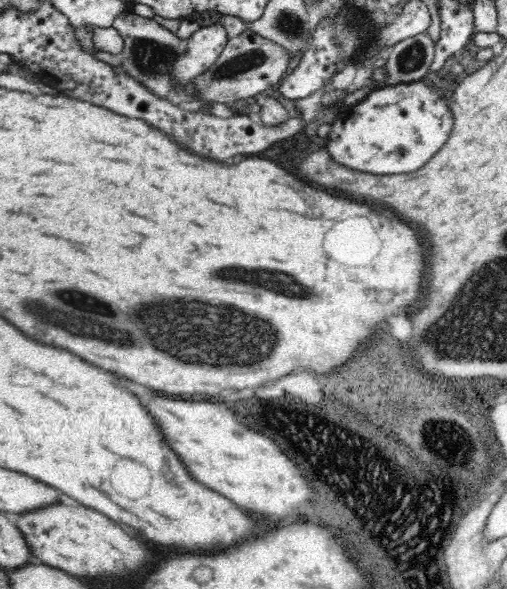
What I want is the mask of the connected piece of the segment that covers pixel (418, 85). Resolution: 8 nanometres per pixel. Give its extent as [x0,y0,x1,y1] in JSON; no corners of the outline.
[325,81,453,175]

